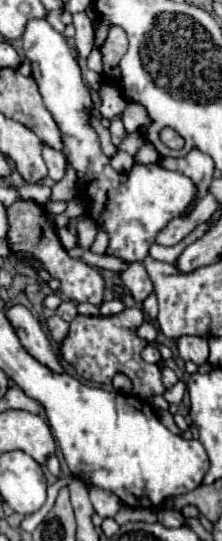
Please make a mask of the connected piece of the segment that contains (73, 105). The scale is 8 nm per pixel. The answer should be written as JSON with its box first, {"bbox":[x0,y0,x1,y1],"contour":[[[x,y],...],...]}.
{"bbox":[21,18,197,262],"contour":[[[31,18],[21,38],[43,102],[63,134],[63,152],[79,174],[81,194],[89,198],[87,214],[109,232],[107,252],[127,262],[141,262],[147,256],[149,246],[155,242],[157,232],[165,228],[171,218],[181,216],[191,204],[197,194],[195,182],[191,182],[191,178],[185,174],[165,170],[159,164],[134,164],[127,174],[115,172],[109,164],[109,158],[99,148],[95,130],[89,126],[89,110],[95,110],[95,104],[91,102],[89,90],[81,80],[79,64],[73,58],[65,36],[59,34],[45,18]]]}

